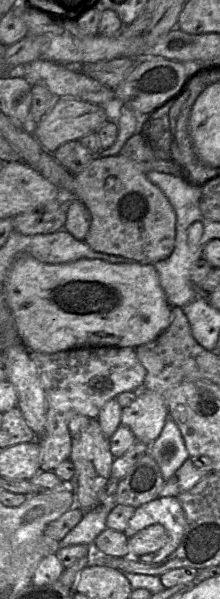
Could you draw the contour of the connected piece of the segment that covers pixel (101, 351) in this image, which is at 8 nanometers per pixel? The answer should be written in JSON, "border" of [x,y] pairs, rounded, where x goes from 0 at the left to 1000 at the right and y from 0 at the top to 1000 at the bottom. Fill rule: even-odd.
{"border":[[[368,579],[236,591],[136,588],[136,596],[164,611],[214,666],[205,720],[168,731],[182,740],[186,786],[245,786],[273,773],[318,765],[327,726],[314,705],[332,689],[441,699],[459,681],[495,668],[532,664],[555,654],[641,651],[664,628],[664,618],[623,599],[614,581],[591,579]]]}

